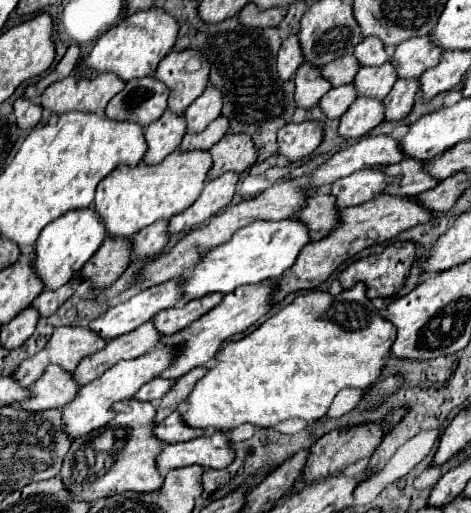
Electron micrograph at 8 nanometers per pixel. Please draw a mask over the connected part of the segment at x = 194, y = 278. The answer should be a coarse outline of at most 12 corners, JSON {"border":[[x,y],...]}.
{"border":[[297,217],[255,221],[211,249],[183,303],[281,277],[309,241]]}

